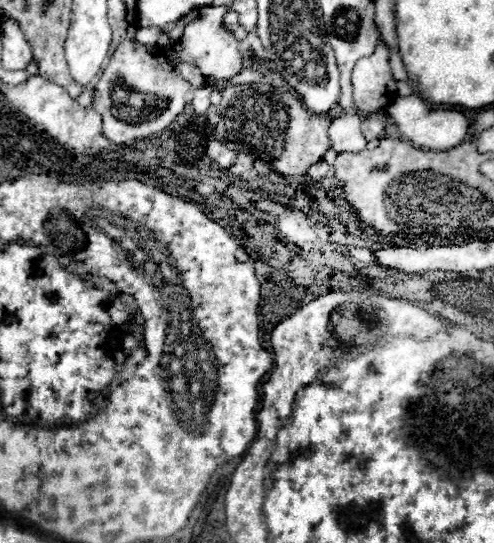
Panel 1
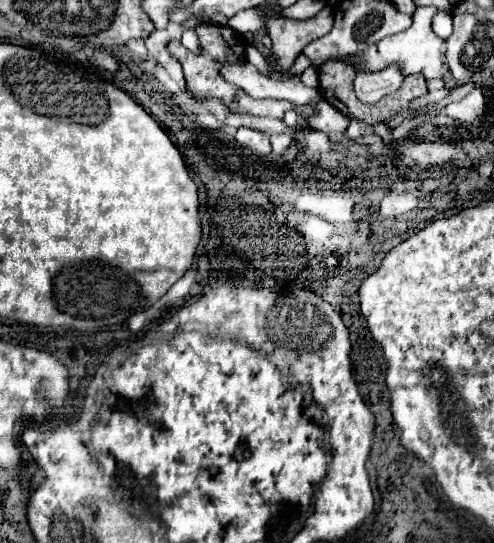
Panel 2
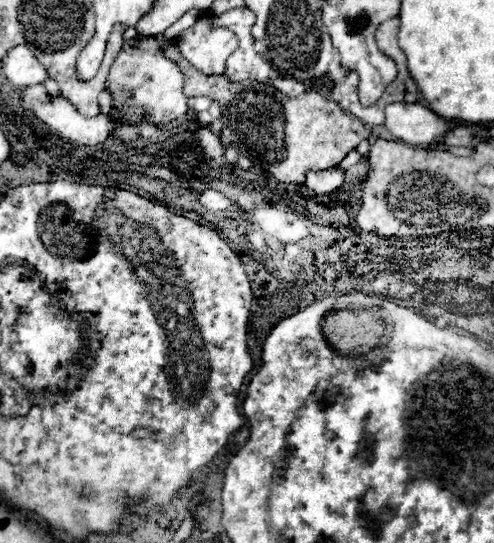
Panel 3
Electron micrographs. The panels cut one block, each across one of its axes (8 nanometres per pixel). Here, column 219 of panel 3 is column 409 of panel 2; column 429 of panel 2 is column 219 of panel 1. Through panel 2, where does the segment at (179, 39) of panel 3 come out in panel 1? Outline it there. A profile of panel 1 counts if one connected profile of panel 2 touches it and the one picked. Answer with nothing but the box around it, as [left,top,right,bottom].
[170,6,244,78]

